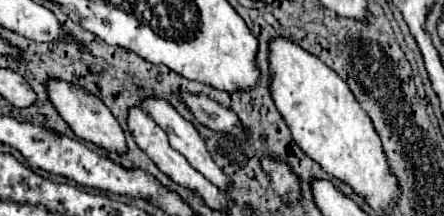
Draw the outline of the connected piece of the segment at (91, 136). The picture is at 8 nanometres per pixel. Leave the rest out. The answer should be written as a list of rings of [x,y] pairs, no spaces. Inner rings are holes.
[[[50,80],[48,84],[48,96],[54,104],[54,108],[58,110],[58,114],[66,120],[66,124],[74,130],[74,134],[86,142],[92,142],[108,152],[116,152],[116,154],[126,154],[126,138],[124,132],[120,128],[120,124],[116,122],[116,118],[112,116],[112,112],[102,104],[100,98],[96,98],[94,94],[72,86],[68,82],[62,80]]]

